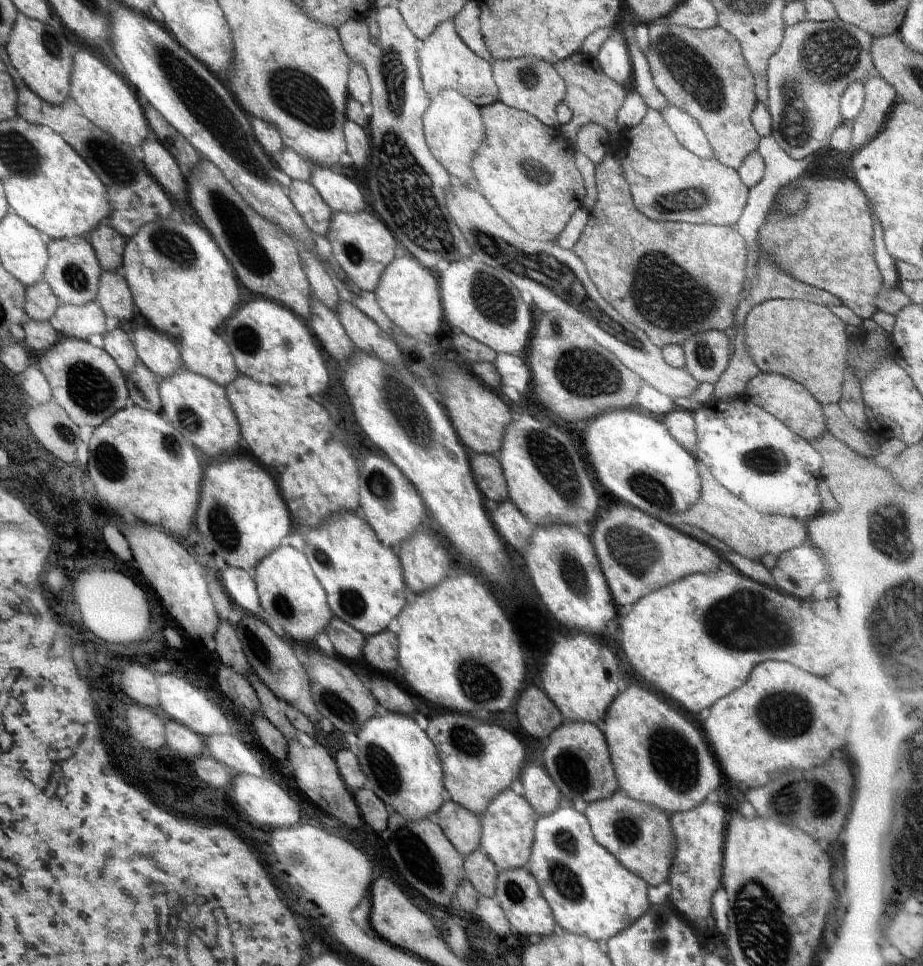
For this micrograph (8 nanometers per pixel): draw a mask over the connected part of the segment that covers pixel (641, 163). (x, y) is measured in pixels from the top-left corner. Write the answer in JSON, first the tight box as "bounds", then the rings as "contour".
{"bounds":[613,108,749,226],"contour":[[[647,108],[644,119],[635,128],[620,129],[620,139],[613,145],[636,210],[650,220],[735,226],[743,214],[749,189],[742,183],[736,169],[726,167],[717,159],[702,160],[687,150],[670,131],[658,111]]]}

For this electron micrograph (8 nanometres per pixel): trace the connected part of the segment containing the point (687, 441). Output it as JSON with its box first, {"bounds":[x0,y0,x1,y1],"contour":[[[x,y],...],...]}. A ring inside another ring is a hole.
{"bounds":[664,409,697,454],"contour":[[[674,409],[666,414],[664,424],[682,448],[691,454],[695,452],[697,434],[693,411]]]}

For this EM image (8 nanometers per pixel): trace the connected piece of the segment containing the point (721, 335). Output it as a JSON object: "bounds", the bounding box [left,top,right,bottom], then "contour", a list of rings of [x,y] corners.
{"bounds":[683,330,730,384],"contour":[[[706,330],[702,334],[692,334],[683,341],[686,358],[686,372],[696,382],[716,384],[730,362],[730,340],[727,331]]]}

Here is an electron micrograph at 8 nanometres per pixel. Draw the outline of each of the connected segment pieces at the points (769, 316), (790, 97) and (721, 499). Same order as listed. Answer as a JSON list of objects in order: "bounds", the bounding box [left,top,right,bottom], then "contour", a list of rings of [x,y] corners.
[{"bounds":[743,299,850,404],"contour":[[[772,299],[753,305],[743,326],[744,344],[752,362],[761,372],[780,373],[801,384],[821,404],[837,404],[841,399],[843,371],[850,346],[846,325],[824,305],[800,299]]]},{"bounds":[767,20,875,160],"contour":[[[842,20],[803,21],[793,26],[786,26],[780,49],[768,60],[767,110],[770,112],[773,126],[772,137],[778,145],[795,160],[807,156],[821,156],[830,148],[830,138],[836,128],[843,124],[839,101],[842,94],[857,81],[864,82],[872,77],[875,67],[871,54],[873,38],[858,26],[844,23]]]},{"bounds":[678,461,809,561],"contour":[[[697,461],[700,475],[702,496],[688,508],[688,512],[678,512],[680,522],[700,528],[714,538],[714,542],[724,542],[730,550],[744,558],[758,561],[766,554],[781,555],[787,550],[806,545],[809,540],[806,524],[784,515],[766,515],[750,508],[741,498],[730,494],[714,478],[710,468],[702,461]]]}]

